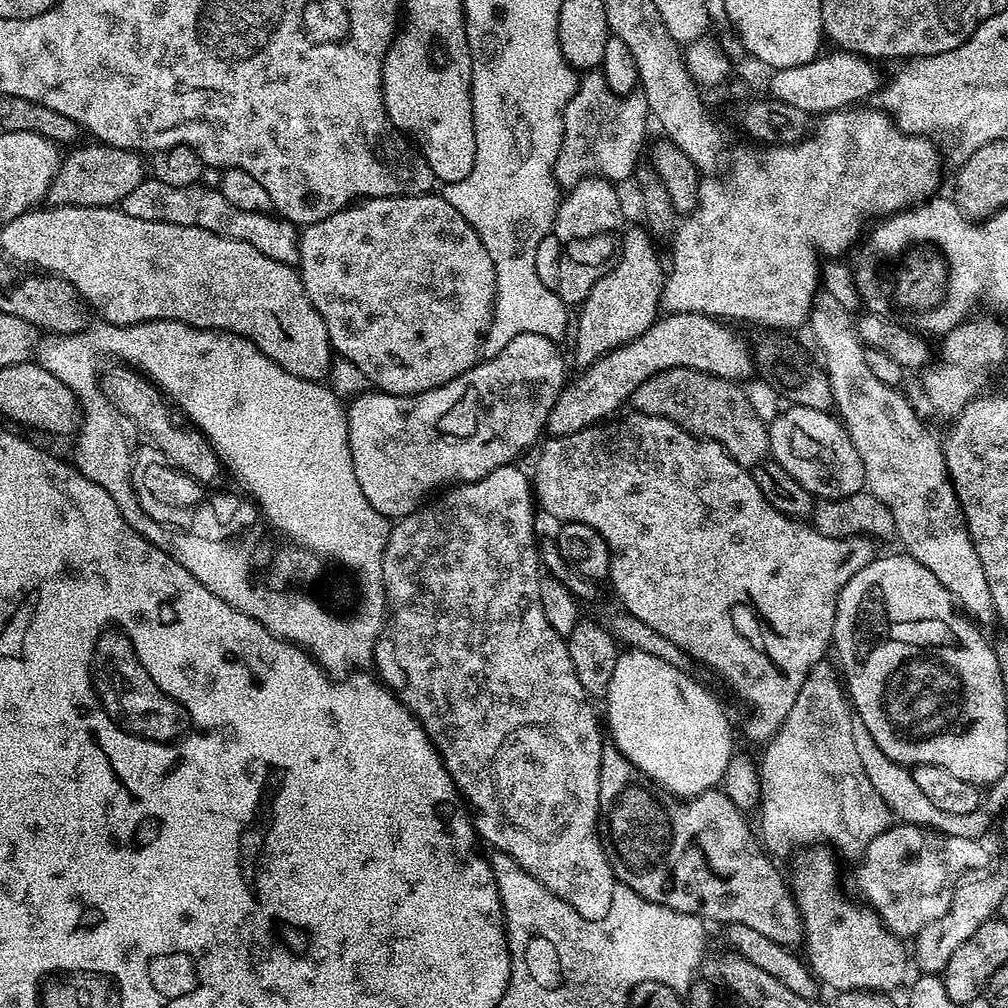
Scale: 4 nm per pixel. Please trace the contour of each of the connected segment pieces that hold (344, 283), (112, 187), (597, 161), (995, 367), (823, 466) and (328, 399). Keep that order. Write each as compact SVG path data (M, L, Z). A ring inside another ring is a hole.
M443 195L427 196L374 196L361 199L339 212L330 214L318 222L307 225L300 232L300 262L298 265L300 281L318 314L322 314L322 322L326 322L328 337L332 343L332 351L341 360L349 360L368 379L373 389L389 392L395 396L413 396L426 390L434 390L454 378L458 378L466 370L470 370L481 359L481 348L485 334L492 321L492 306L496 300L496 275L494 264L490 262L490 254L486 254L486 246L482 246L482 238L446 202Z
M99 142L81 143L63 157L60 169L48 188L47 203L52 206L82 206L83 208L110 208L119 205L146 179L145 157L131 148L115 148Z
M600 70L581 75L576 93L564 111L562 146L552 167L557 184L567 190L587 176L603 176L613 182L631 181L638 167L636 158L647 124L650 113L643 92L635 90L619 96L612 92Z
M980 316L969 318L945 333L941 339L940 362L925 365L919 373L920 388L912 396L918 414L954 418L969 401L976 398L994 372L1001 370L1006 358L1006 332L996 320Z
M788 406L768 424L768 447L776 460L813 498L836 500L865 487L862 460L835 415Z
M160 320L160 328L148 328L148 336L152 336L152 368L164 368L164 376L160 376L160 380L164 380L164 385L159 387L159 391L170 394L170 398L172 398L172 402L174 402L174 408L176 408L176 412L180 414L182 422L194 422L194 426L200 431L200 436L206 438L206 450L208 450L208 454L214 458L216 468L218 468L220 472L228 472L229 477L234 481L235 487L237 484L237 486L240 487L258 507L260 507L261 514L268 519L267 524L266 521L260 520L260 518L250 518L250 526L246 526L246 528L243 528L241 531L238 530L238 526L236 526L237 530L228 530L228 528L222 528L222 530L220 530L220 528L216 526L216 542L208 542L208 540L206 540L206 542L204 542L204 540L202 540L202 542L196 542L196 540L190 542L190 538L186 538L186 540L184 540L186 544L180 544L182 550L176 550L176 552L182 552L182 554L174 554L174 540L172 540L172 542L166 540L166 544L160 540L156 544L159 548L161 548L161 546L166 546L166 552L171 554L179 564L186 566L186 570L190 570L190 574L194 574L194 578L198 578L198 582L202 582L202 586L206 586L206 590L218 594L218 598L222 598L222 602L234 606L242 614L246 614L250 618L262 622L262 626L266 626L266 630L270 630L274 635L280 637L281 640L288 640L292 644L297 644L298 647L304 649L304 651L307 652L325 672L331 674L333 677L344 678L353 670L367 669L364 667L372 660L372 651L376 648L376 639L379 638L380 631L382 631L383 628L386 628L386 601L384 598L384 583L382 582L382 558L384 557L384 551L386 550L386 542L388 541L390 520L389 517L378 514L378 510L374 510L374 506L370 506L370 502L366 502L366 494L362 494L362 486L358 486L358 478L354 478L354 462L350 458L350 446L348 445L348 413L341 398L330 389L327 383L317 382L315 380L303 380L294 374L290 374L286 370L282 370L282 366L278 366L278 362L274 362L266 354L262 354L262 350L258 350L256 344L251 344L246 337L240 336L236 332L217 332L214 328L191 328L189 324L183 324L177 320ZM190 544L196 544L196 546L198 546L198 548L194 548L194 554L192 554L192 550L186 550L186 546L190 546ZM256 556L261 556L262 559L268 560L269 572L252 572L252 567L256 564Z

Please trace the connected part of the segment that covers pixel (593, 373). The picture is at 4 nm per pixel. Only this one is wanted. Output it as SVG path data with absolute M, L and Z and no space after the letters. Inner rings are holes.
M669 312L661 315L638 338L634 338L629 344L624 344L620 348L608 352L602 358L598 358L581 371L584 372L581 376L576 376L573 380L571 377L565 383L548 414L547 435L553 437L574 434L578 430L589 428L592 424L599 424L615 417L621 411L619 408L631 401L634 390L638 390L638 386L642 386L642 382L646 382L646 378L671 368L689 368L717 376L723 380L743 381L743 376L753 375L754 356L750 351L750 344L748 346L747 342L730 328L733 327L719 319L703 316L701 312Z

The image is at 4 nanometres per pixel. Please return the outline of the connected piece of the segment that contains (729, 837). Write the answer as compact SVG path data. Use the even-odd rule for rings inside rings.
M605 746L600 755L596 831L600 834L606 862L610 862L610 870L617 881L630 886L630 890L642 898L675 912L690 914L701 921L717 920L721 926L750 926L750 930L766 934L766 938L775 944L795 949L795 944L797 947L802 940L799 909L785 877L783 880L779 870L772 865L773 857L762 847L757 833L748 829L748 816L722 790L703 792L687 802L672 802L676 804L667 808L662 801L652 797L651 787L643 788L639 782L635 766L614 746Z

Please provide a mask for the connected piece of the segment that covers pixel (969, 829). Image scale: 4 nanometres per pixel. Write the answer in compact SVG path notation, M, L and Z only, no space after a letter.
M853 719L852 733L854 734L854 750L858 750L858 758L862 761L862 770L866 770L866 778L870 778L870 786L874 786L874 790L878 790L878 798L882 798L882 802L886 802L886 806L899 823L917 824L922 829L945 836L970 838L979 842L985 839L986 833L980 829L980 819L985 815L983 811L977 810L955 816L952 813L944 813L942 810L935 809L933 803L914 784L911 771L905 765L886 758L886 754L882 754L882 750L878 750L878 746L870 738L866 726L862 726L860 720Z

